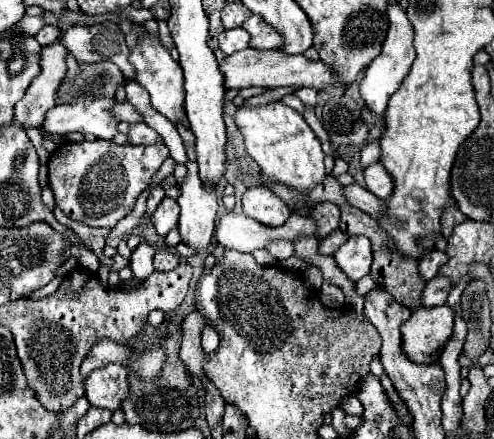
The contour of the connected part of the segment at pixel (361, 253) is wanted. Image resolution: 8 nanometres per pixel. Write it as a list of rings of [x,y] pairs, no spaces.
[[[351,236],[335,254],[333,254],[337,266],[347,274],[349,280],[357,282],[365,274],[369,274],[369,268],[373,264],[373,250],[371,242],[365,236]]]

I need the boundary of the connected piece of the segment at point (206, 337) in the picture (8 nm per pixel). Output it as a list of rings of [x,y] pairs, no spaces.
[[[205,326],[203,328],[203,332],[201,332],[201,346],[203,346],[205,354],[217,352],[217,348],[219,348],[219,334],[215,332],[213,326]]]

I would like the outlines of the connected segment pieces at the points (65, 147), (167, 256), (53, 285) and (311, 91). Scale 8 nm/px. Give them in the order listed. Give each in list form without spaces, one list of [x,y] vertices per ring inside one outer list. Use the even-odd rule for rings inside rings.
[[[93,140],[93,142],[65,142],[61,144],[53,156],[49,158],[49,188],[55,196],[55,206],[63,210],[63,214],[75,222],[87,224],[87,226],[105,226],[113,228],[121,218],[125,218],[133,206],[137,196],[151,184],[151,178],[163,164],[163,160],[169,158],[169,148],[163,140],[149,144],[149,146],[131,146],[131,144],[111,144],[109,140]]]
[[[161,250],[155,254],[155,270],[165,272],[165,270],[173,270],[179,264],[179,256],[173,250]]]
[[[55,276],[49,284],[47,284],[45,287],[41,288],[40,290],[37,290],[31,294],[30,298],[32,299],[39,299],[39,298],[44,298],[53,292],[57,290],[57,288],[60,286],[62,277],[60,276]]]
[[[300,88],[295,91],[295,95],[305,104],[315,107],[317,103],[318,90],[315,88]]]

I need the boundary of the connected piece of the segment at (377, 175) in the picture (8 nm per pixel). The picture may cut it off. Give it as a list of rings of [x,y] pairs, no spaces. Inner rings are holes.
[[[373,162],[365,168],[365,182],[367,190],[381,200],[387,200],[391,196],[391,190],[395,188],[391,174],[381,166],[381,162]]]

